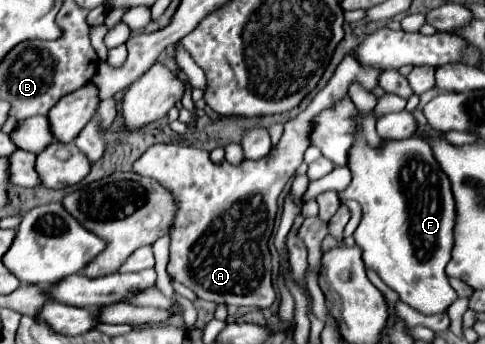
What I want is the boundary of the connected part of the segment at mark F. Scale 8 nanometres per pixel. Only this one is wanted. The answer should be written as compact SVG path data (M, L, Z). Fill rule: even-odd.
M356 132L354 144L348 150L348 168L352 180L346 190L340 192L340 200L352 198L362 206L362 222L354 232L356 244L362 248L362 258L368 268L374 268L380 278L400 294L400 300L422 314L440 314L458 298L454 288L448 284L444 268L454 248L454 226L456 226L456 204L450 190L450 180L442 172L432 148L422 138L404 140L382 140L380 146L370 146L366 138Z

